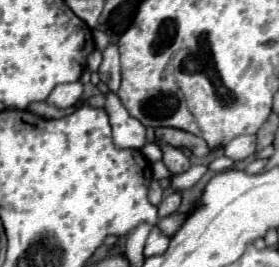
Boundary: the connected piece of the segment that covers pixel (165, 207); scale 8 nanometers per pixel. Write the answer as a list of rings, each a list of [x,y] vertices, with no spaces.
[[[169,193],[169,195],[159,203],[159,207],[157,207],[157,209],[159,209],[159,219],[175,213],[177,207],[179,207],[179,203],[181,203],[181,195],[179,195],[179,193]]]

